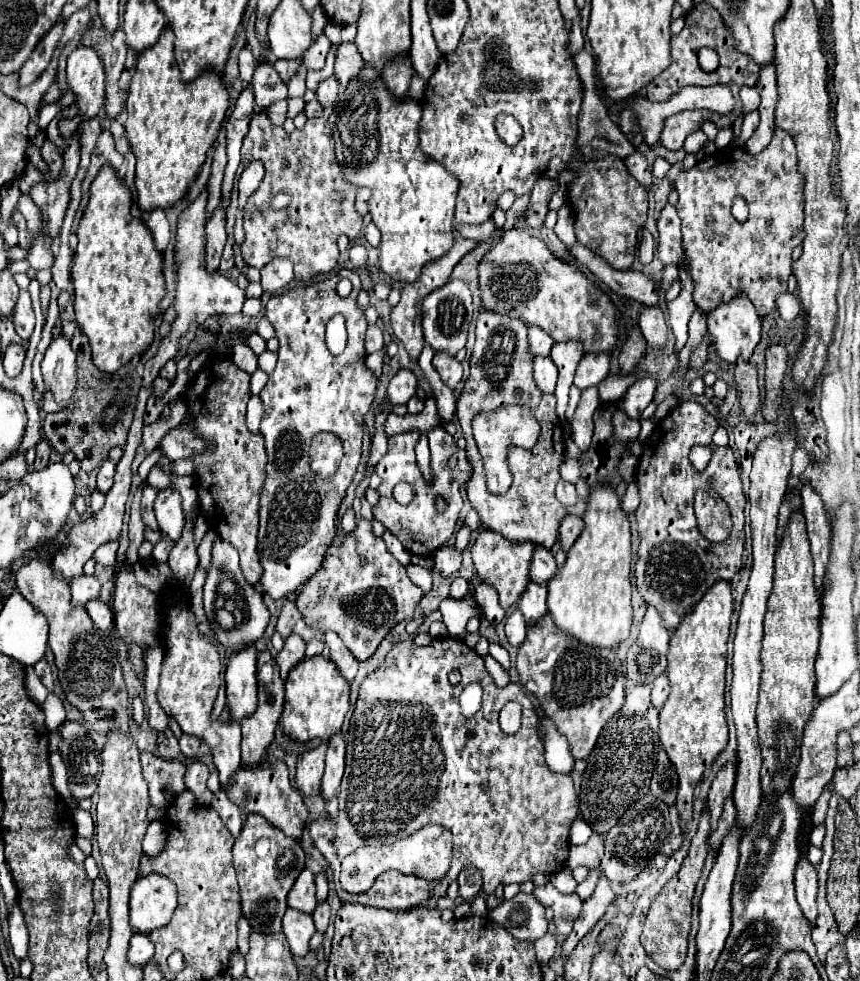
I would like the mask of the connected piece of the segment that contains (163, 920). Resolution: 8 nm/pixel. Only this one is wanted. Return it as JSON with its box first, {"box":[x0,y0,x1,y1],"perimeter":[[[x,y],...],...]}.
{"box":[129,873,177,933],"perimeter":[[[151,873],[139,877],[131,889],[129,911],[135,933],[151,933],[169,923],[177,907],[177,891],[167,877]]]}

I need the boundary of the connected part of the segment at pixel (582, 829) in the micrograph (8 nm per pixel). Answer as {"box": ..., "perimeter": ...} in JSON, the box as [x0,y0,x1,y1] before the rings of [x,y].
{"box":[571,817,593,841],"perimeter":[[[577,817],[571,827],[571,841],[587,841],[591,837],[591,833],[593,833],[591,827],[581,817]]]}

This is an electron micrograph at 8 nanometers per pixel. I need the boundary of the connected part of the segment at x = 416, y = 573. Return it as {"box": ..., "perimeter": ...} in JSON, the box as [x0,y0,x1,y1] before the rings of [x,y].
{"box":[407,565,433,593],"perimeter":[[[409,565],[409,567],[407,567],[407,573],[409,573],[409,579],[411,579],[415,585],[419,585],[425,593],[429,593],[431,583],[433,583],[433,575],[431,575],[429,569],[425,569],[425,567],[421,567],[421,565]]]}

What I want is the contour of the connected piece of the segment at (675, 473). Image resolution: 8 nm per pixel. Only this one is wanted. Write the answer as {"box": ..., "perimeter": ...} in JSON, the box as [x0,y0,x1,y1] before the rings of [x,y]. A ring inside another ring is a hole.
{"box":[635,401,747,631],"perimeter":[[[684,401],[669,411],[655,427],[651,437],[643,443],[639,457],[635,481],[641,493],[641,503],[635,511],[639,549],[635,561],[637,591],[647,605],[653,605],[661,613],[661,623],[665,629],[673,631],[689,613],[689,609],[701,601],[705,589],[715,585],[719,579],[731,581],[741,569],[743,543],[745,543],[745,517],[743,509],[747,497],[739,479],[739,465],[729,447],[713,447],[711,461],[703,473],[695,471],[689,461],[691,445],[713,445],[713,433],[719,421],[700,403]],[[697,489],[713,489],[731,507],[733,529],[727,541],[713,543],[707,541],[701,531],[697,531],[697,521],[693,510],[693,497]]]}

